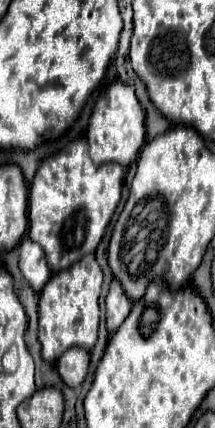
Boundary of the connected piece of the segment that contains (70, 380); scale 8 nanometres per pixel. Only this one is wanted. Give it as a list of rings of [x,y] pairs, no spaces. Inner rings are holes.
[[[71,347],[63,353],[63,357],[57,361],[57,369],[65,385],[79,387],[87,375],[89,369],[89,351],[81,347]]]

